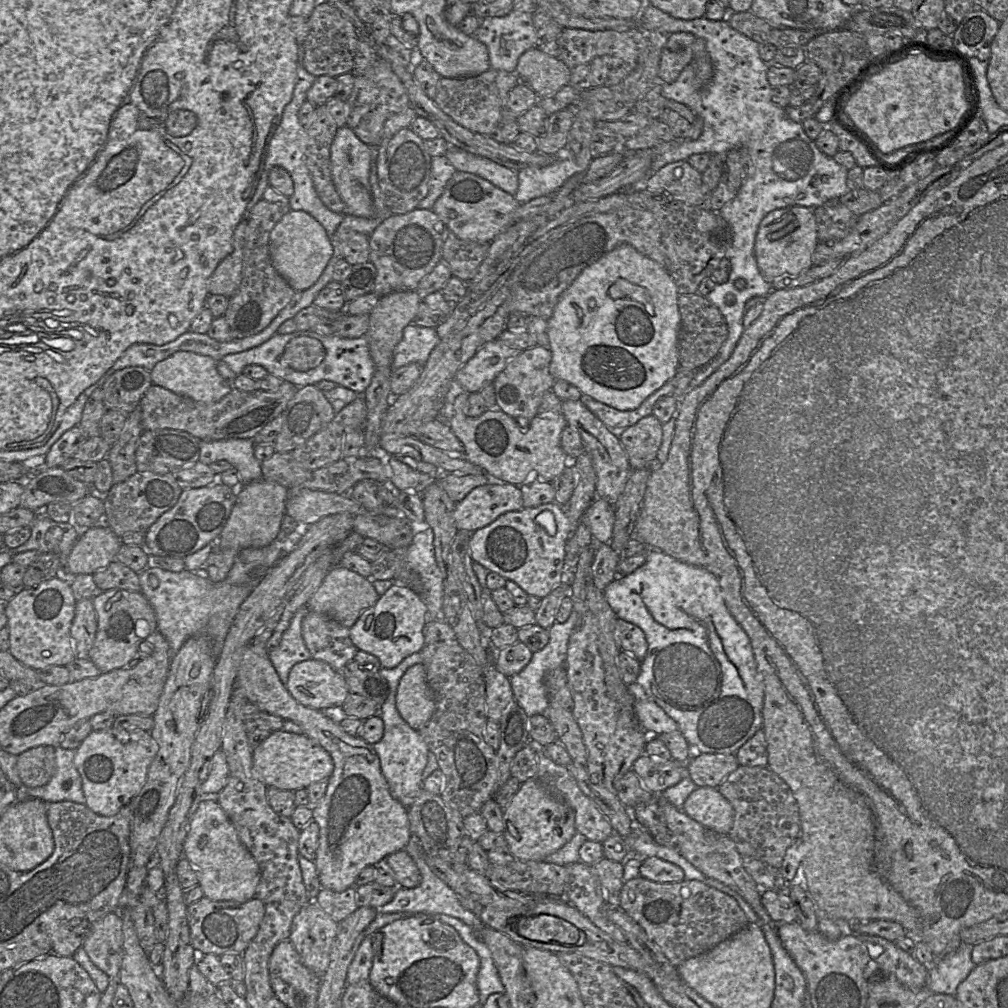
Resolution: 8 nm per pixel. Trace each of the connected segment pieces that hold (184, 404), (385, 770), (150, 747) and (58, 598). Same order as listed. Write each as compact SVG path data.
M283 381L275 391L231 391L216 402L200 402L152 384L139 402L143 430L175 429L185 431L200 441L232 438L253 439L270 421L283 413L298 387Z
M416 652L403 659L395 668L382 667L379 670L380 674L388 681L389 695L379 707L379 715L384 722L384 734L382 739L373 746L380 759L381 771L389 785L392 797L408 809L423 790L422 774L428 763L429 748L419 732L410 727L401 717L396 707L396 694L400 679L407 669L422 662L421 652Z
M111 727L92 731L75 750L74 765L81 779L85 805L102 816L115 815L128 805L147 780L148 769L159 745L148 731Z
M65 575L44 581L34 588L17 590L13 598L5 603L10 641L8 651L23 665L34 670L52 665L66 666L76 657L70 635L76 603L70 577Z

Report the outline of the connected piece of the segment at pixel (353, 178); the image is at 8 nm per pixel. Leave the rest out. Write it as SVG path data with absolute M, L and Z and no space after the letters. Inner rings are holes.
M349 127L338 128L331 146L331 175L346 214L364 218L371 218L374 214L369 183L372 149L360 141Z

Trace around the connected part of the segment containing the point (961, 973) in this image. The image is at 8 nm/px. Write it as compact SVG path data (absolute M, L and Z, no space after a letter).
M963 943L958 949L928 966L927 990L935 994L956 994L959 984L976 966L972 961L973 945Z

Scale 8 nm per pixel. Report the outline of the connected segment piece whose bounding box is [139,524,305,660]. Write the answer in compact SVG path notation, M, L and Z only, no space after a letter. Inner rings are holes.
M298 524L297 529L287 537L283 539L276 538L265 547L242 549L239 551L229 574L220 583L212 583L201 572L196 572L201 566L204 566L216 546L216 541L183 558L185 569L180 572L164 570L161 567L150 564L141 571L139 573L141 592L154 609L157 630L169 644L171 659L187 639L204 635L209 639L217 660L226 634L241 604L250 595L257 584L257 580L294 550L304 535L304 527ZM152 574L155 574L159 579L159 585L156 588L150 586L149 577Z

